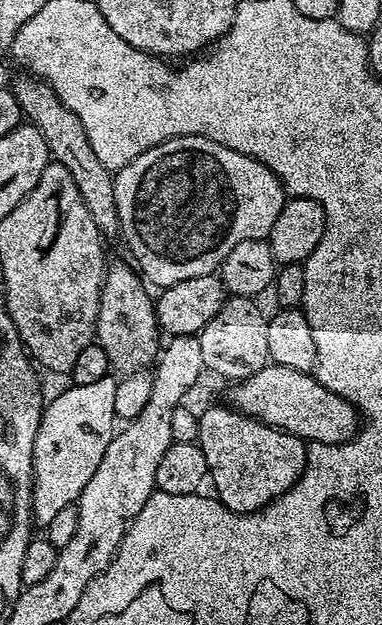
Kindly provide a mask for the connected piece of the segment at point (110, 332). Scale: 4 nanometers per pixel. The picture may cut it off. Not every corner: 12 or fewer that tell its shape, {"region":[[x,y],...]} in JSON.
{"region":[[134,265],[103,275],[95,342],[111,370],[161,349],[155,298]]}

